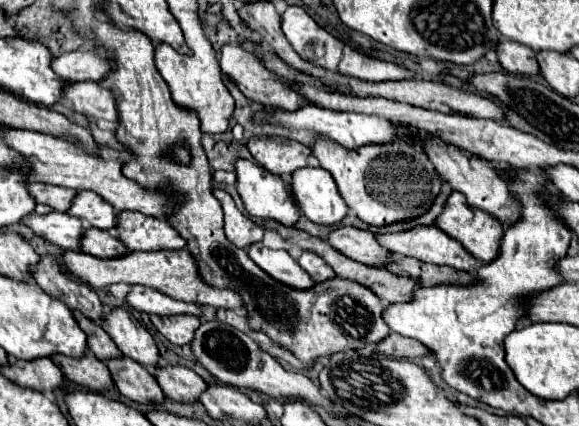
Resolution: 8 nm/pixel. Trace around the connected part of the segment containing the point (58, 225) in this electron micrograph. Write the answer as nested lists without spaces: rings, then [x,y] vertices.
[[[52,211],[50,215],[44,217],[32,213],[30,217],[26,217],[24,225],[28,225],[36,235],[62,247],[64,251],[80,251],[80,239],[84,237],[84,223],[78,217],[58,211]]]

